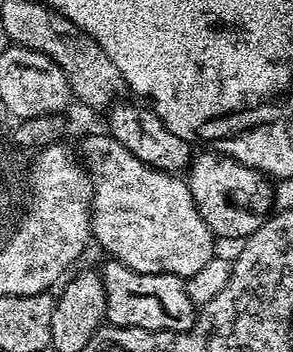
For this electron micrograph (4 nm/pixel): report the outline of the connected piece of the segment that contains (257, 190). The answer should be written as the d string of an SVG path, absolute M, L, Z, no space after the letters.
M205 151L193 160L186 180L200 214L205 219L216 217L214 233L217 238L229 237L237 242L247 239L251 233L258 231L258 227L262 227L264 220L273 212L273 182L257 169L246 167L233 157Z

